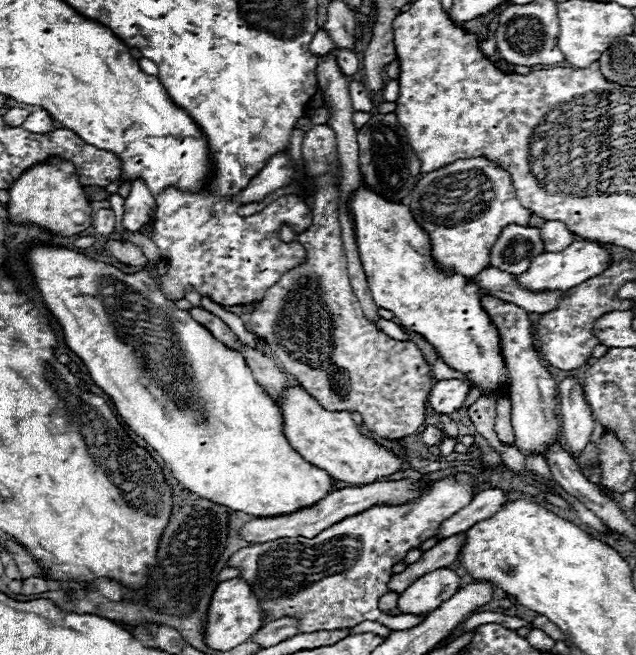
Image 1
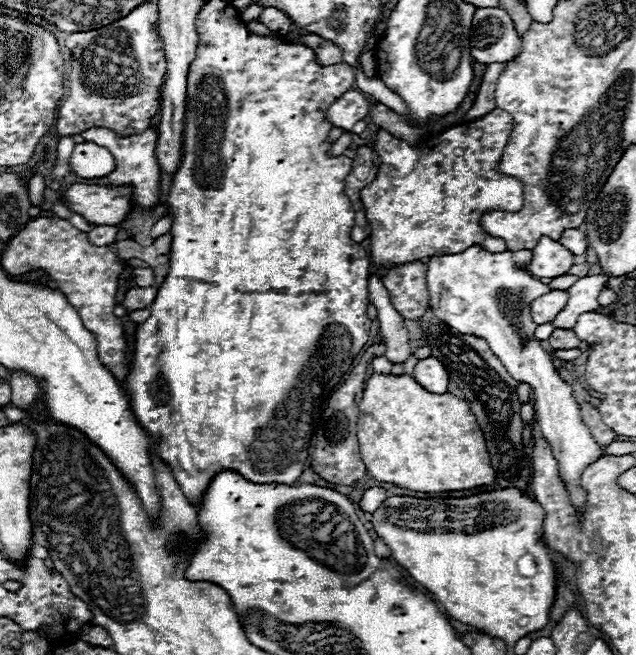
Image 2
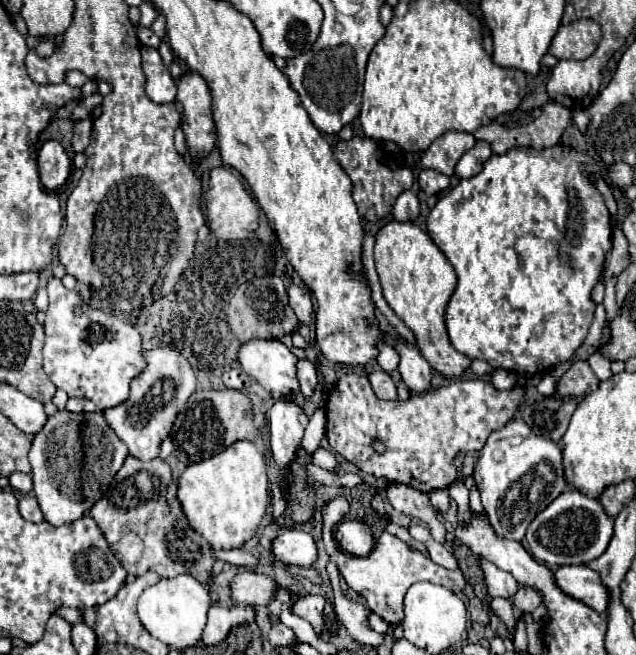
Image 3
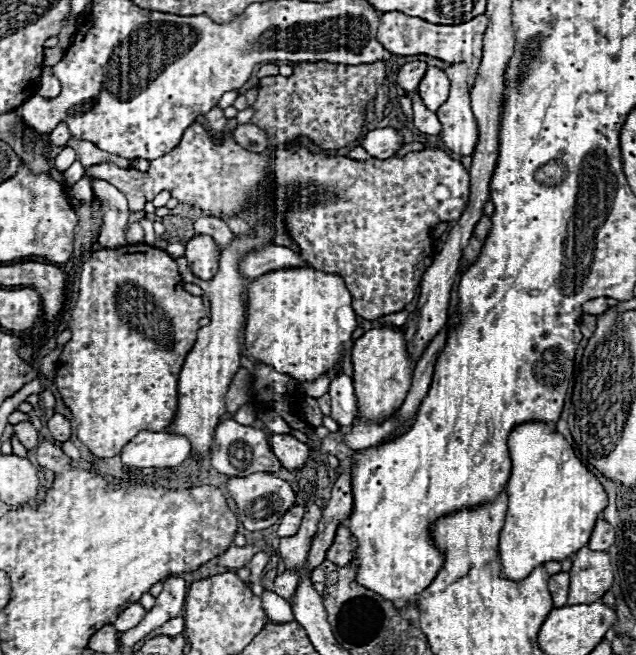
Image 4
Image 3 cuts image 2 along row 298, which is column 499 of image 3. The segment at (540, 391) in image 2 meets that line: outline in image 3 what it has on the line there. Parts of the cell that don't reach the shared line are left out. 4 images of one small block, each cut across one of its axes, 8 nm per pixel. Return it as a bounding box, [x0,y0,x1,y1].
[474,418,566,540]

